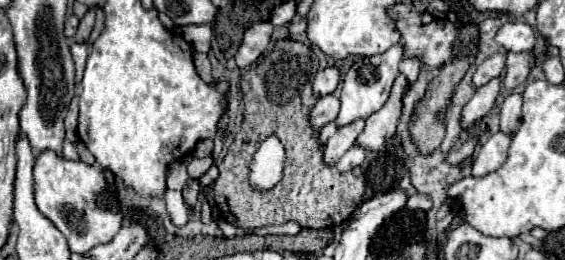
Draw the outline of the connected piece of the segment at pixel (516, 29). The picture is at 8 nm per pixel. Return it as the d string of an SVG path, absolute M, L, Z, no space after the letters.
M514 21L514 23L506 23L498 35L496 41L512 53L522 53L522 51L530 51L536 43L536 35L534 29L522 21Z

